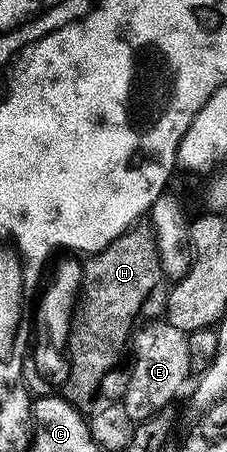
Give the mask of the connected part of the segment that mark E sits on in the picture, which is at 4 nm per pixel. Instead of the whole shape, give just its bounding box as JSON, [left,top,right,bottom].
[122,319,192,421]

